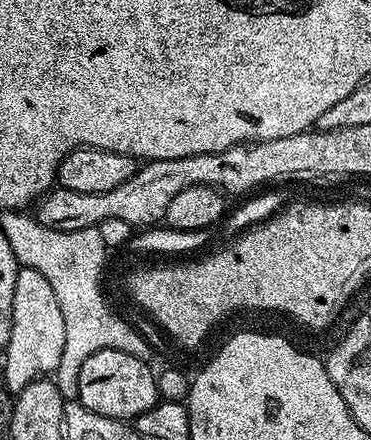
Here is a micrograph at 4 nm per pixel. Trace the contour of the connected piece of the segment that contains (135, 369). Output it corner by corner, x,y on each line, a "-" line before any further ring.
123,350
92,352
92,356
88,356
80,368
77,401
100,416
119,420
139,418
160,401
158,379
155,371
150,371
150,364
147,359
137,358
135,354

